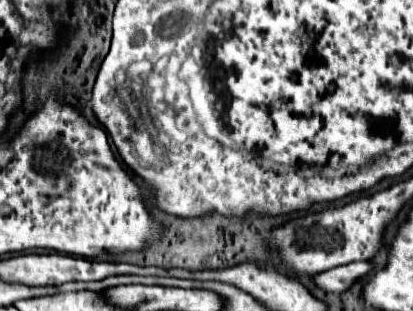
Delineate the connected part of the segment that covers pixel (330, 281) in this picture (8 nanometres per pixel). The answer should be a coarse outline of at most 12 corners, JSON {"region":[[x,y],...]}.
{"region":[[371,261],[341,265],[315,275],[325,291],[345,293],[371,269]]}

